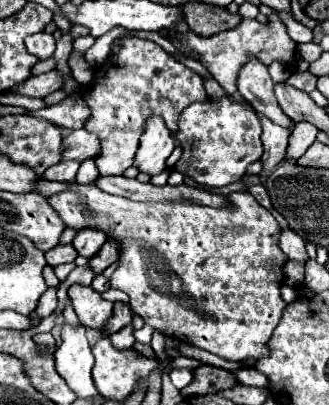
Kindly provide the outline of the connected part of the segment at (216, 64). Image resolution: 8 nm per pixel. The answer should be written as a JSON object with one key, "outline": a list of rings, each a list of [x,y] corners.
{"outline":[[[268,16],[270,24],[260,24],[258,20],[250,20],[250,18],[242,18],[240,24],[232,30],[214,34],[214,36],[198,36],[194,32],[186,32],[186,34],[176,34],[176,38],[180,40],[176,44],[178,50],[182,50],[186,56],[190,56],[190,50],[194,50],[202,64],[208,68],[208,72],[220,82],[220,86],[228,92],[228,94],[238,94],[236,90],[236,76],[238,70],[242,68],[244,62],[248,62],[250,56],[256,56],[260,62],[264,62],[266,66],[272,60],[280,60],[282,64],[290,64],[296,62],[296,42],[290,40],[290,36],[286,34],[286,26],[276,18],[276,16]]]}

